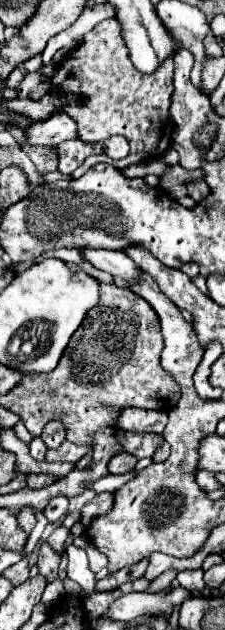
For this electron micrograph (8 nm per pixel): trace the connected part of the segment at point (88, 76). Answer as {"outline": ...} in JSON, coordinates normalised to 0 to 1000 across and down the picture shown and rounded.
{"outline":[[[511,29],[440,35],[404,51],[369,57],[369,70],[316,83],[316,89],[271,98],[227,124],[182,121],[182,137],[129,146],[129,159],[182,159],[218,146],[280,146],[342,152],[342,165],[280,168],[262,178],[316,184],[342,197],[342,219],[493,219],[538,213],[573,222],[582,241],[564,251],[489,252],[476,246],[418,246],[378,252],[311,284],[360,281],[431,259],[484,259],[516,267],[618,260],[662,251],[724,248],[760,235],[760,149],[769,149],[769,92],[751,89],[689,114],[618,114],[582,95],[556,63],[538,57],[529,35]]]}

